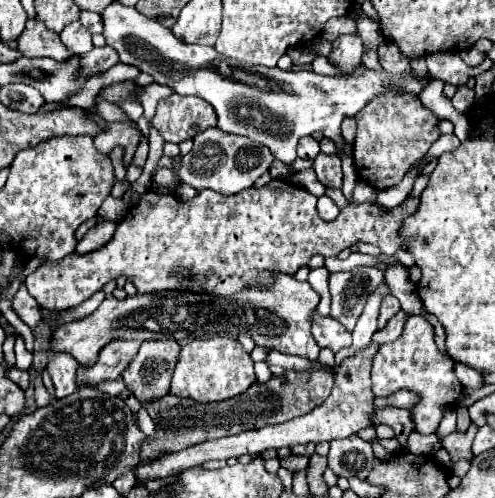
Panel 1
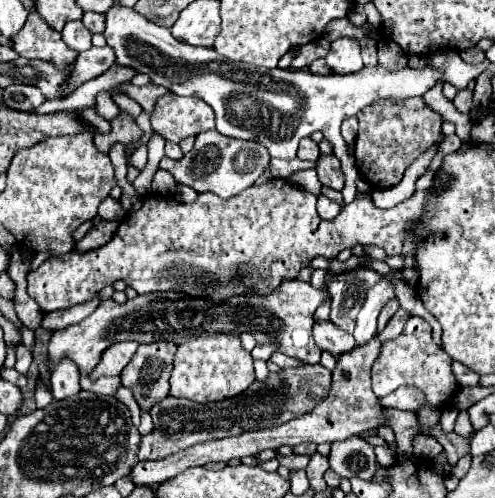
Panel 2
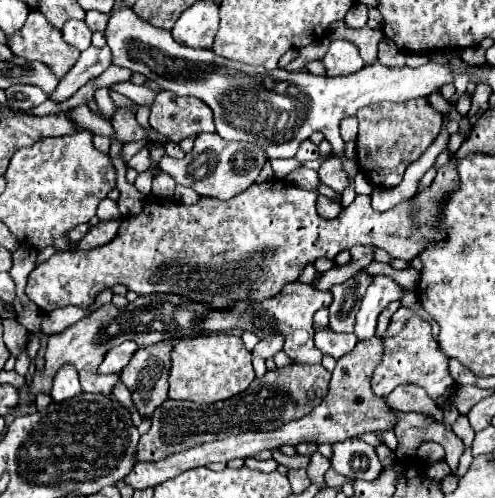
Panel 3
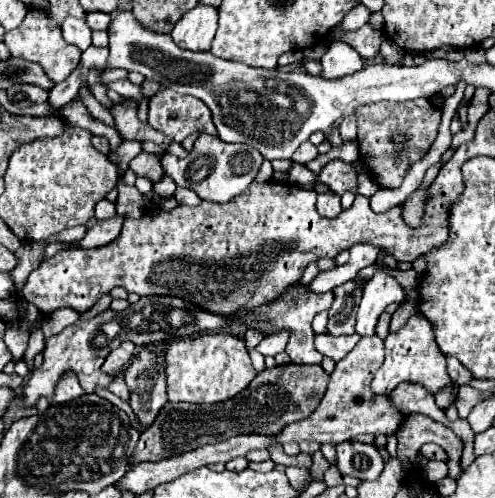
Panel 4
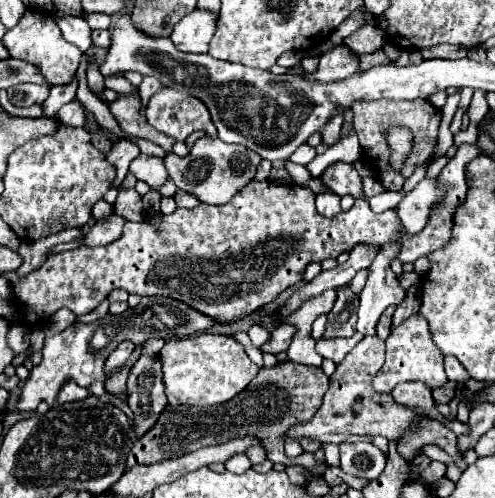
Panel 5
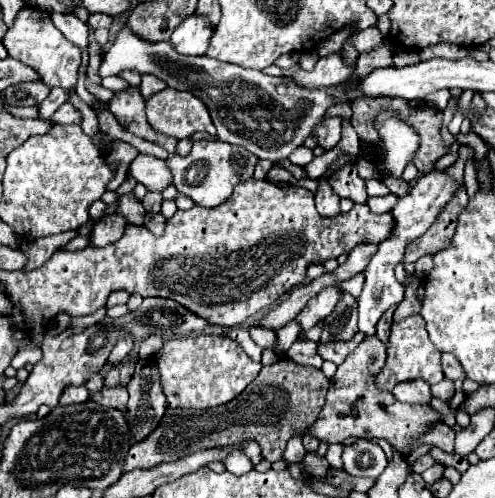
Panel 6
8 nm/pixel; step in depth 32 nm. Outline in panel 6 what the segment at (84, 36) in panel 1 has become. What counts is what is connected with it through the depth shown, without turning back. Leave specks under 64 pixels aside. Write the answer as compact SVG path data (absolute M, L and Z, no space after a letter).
M58 12L52 14L52 22L66 36L66 40L70 40L82 50L88 48L88 24L86 22L82 22L74 14L58 14Z

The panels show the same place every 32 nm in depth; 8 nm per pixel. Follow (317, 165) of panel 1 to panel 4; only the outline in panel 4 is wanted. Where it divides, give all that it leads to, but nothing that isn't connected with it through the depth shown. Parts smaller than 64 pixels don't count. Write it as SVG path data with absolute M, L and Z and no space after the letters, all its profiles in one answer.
M330 160L320 170L318 180L338 196L342 196L346 190L356 190L356 170L342 160Z

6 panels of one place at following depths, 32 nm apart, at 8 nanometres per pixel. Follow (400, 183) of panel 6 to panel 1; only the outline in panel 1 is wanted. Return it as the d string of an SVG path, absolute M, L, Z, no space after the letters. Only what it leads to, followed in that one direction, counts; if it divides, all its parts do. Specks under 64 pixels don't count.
M382 94L372 98L356 116L354 116L358 128L356 128L356 138L354 138L354 166L358 172L358 178L364 180L366 184L372 184L376 190L386 190L402 182L404 174L426 154L430 144L440 136L436 124L438 118L418 100L418 96L394 96L394 94Z

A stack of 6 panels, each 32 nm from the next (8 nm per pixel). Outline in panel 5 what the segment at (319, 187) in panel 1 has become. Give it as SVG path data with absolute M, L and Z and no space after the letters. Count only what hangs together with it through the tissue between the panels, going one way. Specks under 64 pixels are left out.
M290 160L286 161L285 168L291 176L292 183L298 184L298 186L304 185L312 178L309 171L304 166L290 162Z

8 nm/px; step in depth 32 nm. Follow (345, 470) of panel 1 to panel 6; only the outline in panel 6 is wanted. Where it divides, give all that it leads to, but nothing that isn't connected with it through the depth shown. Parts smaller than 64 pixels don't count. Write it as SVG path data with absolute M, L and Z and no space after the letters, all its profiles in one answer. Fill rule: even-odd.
M358 440L354 444L344 446L342 462L344 462L344 470L352 476L376 478L380 476L380 472L384 472L388 458L382 452L382 448L376 446L374 442ZM362 454L370 454L370 456L362 456Z

